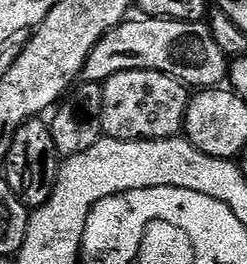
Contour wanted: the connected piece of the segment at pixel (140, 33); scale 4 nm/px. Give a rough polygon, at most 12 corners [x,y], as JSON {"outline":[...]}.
{"outline":[[143,16],[90,52],[85,83],[162,72],[197,91],[230,58],[207,21]]}

